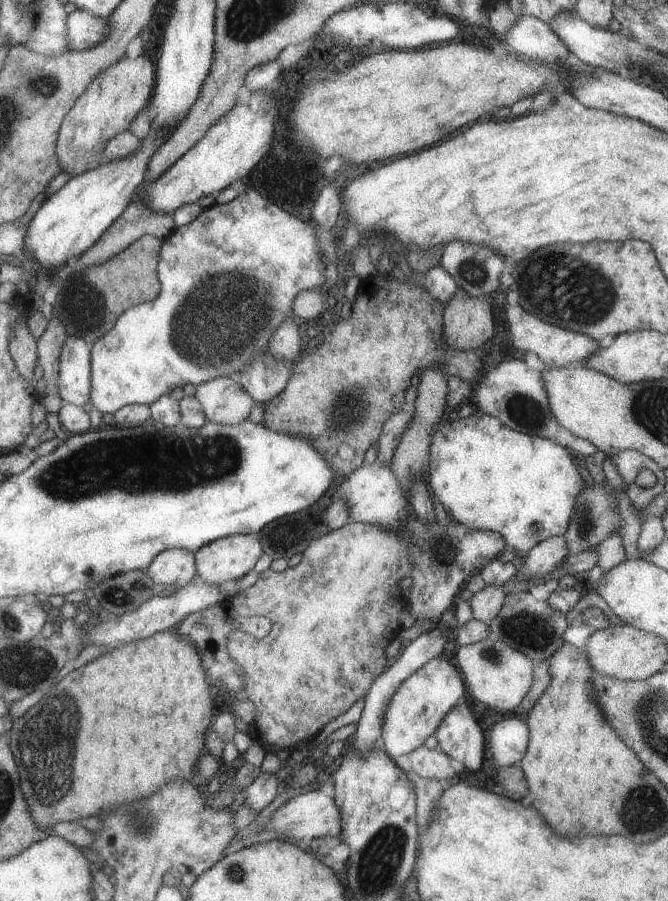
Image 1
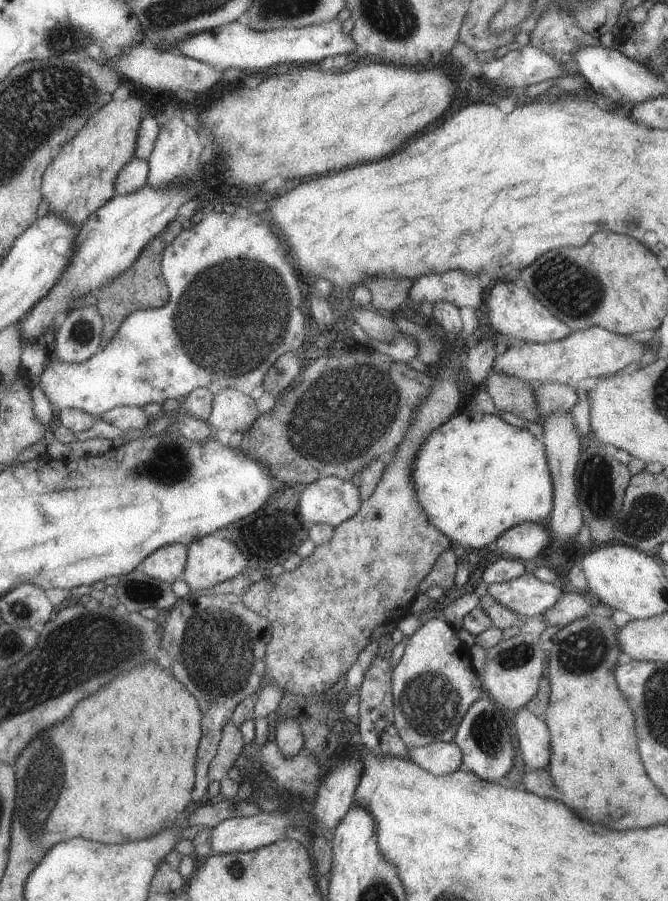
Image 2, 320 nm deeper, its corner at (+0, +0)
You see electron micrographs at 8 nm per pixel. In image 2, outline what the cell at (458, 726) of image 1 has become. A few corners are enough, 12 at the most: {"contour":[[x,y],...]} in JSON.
{"contour":[[477,699],[453,742],[483,780],[513,766],[513,735],[499,706]]}

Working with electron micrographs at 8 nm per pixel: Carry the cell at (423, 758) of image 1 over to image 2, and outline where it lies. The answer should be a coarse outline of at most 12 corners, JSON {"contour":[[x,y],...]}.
{"contour":[[453,741],[409,747],[408,758],[428,773],[459,768],[462,752]]}

